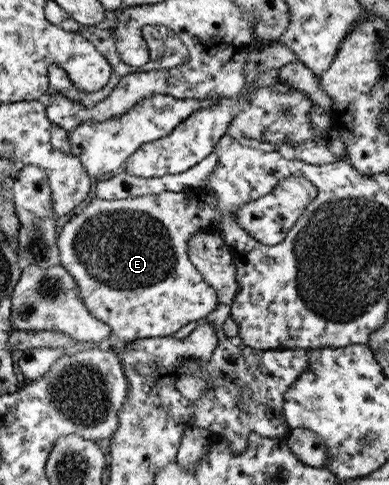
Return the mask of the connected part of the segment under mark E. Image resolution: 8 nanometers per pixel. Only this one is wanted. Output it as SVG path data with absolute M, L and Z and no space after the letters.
M190 189L185 191L165 191L161 194L145 194L119 200L103 200L100 194L89 198L82 205L81 212L71 216L71 219L65 223L62 232L57 237L60 265L76 280L79 296L81 300L84 300L84 305L88 308L89 314L97 320L108 324L112 328L112 334L117 338L123 341L132 341L172 335L186 324L189 324L189 322L205 318L210 312L213 312L218 303L217 293L208 282L203 280L203 275L188 259L188 242L200 230L215 229L218 226L216 205L217 198L212 193L207 192L207 190L191 192Z

